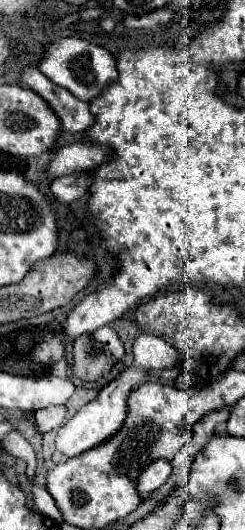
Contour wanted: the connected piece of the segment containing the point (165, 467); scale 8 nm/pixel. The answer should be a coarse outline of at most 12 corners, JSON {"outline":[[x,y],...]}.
{"outline":[[167,459],[153,461],[137,477],[137,493],[157,491],[171,475]]}

